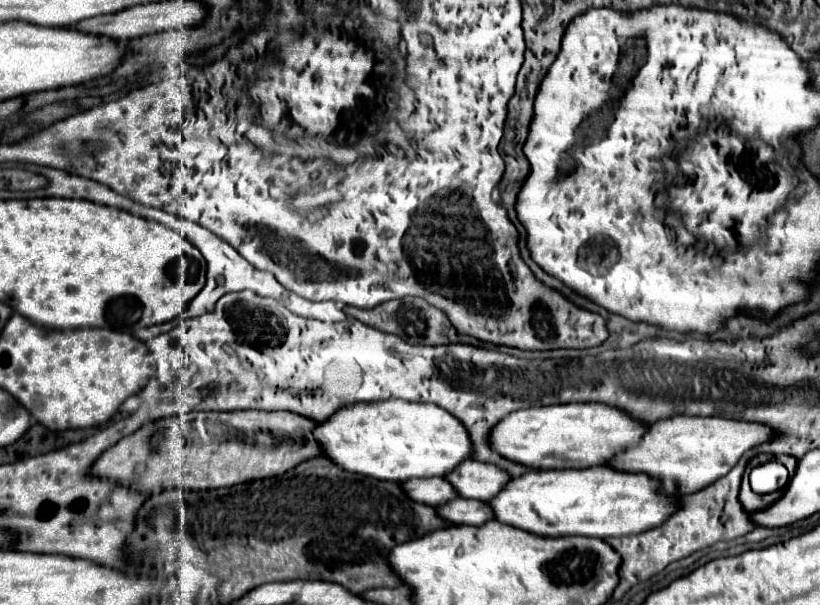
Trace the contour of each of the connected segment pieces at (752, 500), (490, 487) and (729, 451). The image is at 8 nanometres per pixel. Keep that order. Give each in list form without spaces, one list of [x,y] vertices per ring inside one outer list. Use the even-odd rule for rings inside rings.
[[[741,483],[741,493],[739,493],[739,501],[743,503],[743,507],[747,507],[749,513],[767,509],[769,505],[773,505],[781,495],[779,493],[769,493],[769,495],[759,495],[755,491],[751,491],[751,487],[747,483]]]
[[[471,459],[471,463],[463,463],[463,467],[459,467],[455,475],[447,475],[447,479],[455,483],[459,497],[491,501],[501,489],[505,489],[505,485],[511,481],[511,475],[495,463]]]
[[[677,415],[671,419],[661,419],[651,423],[649,433],[635,445],[629,447],[623,455],[617,455],[611,461],[611,467],[621,471],[641,471],[651,473],[665,487],[677,485],[679,495],[689,495],[707,487],[715,479],[727,475],[731,467],[741,459],[741,455],[763,443],[777,439],[777,431],[765,423],[747,423],[737,419],[723,417],[691,417]]]

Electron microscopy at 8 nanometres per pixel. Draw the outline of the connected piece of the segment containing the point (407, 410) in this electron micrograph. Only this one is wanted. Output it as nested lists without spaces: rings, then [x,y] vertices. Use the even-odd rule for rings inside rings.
[[[403,399],[343,407],[315,429],[315,437],[319,439],[319,443],[323,443],[325,455],[345,471],[355,471],[359,475],[371,475],[375,479],[397,483],[419,477],[445,477],[473,455],[471,435],[455,415],[447,415],[447,411],[437,407],[435,403],[411,403]]]

